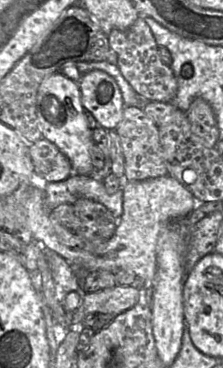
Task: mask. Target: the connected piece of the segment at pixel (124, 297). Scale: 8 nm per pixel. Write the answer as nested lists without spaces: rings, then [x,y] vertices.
[[[136,286],[107,288],[95,293],[82,295],[82,310],[88,313],[109,313],[114,317],[134,307],[142,300],[142,289]]]

